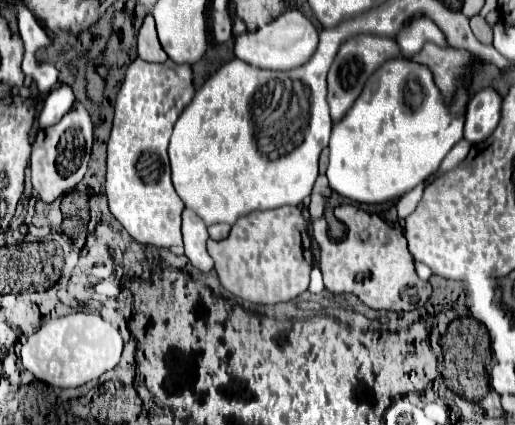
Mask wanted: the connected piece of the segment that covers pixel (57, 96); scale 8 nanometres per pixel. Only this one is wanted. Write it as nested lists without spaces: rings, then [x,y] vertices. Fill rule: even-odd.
[[[62,84],[60,88],[52,90],[50,96],[46,98],[44,106],[42,106],[42,112],[40,112],[40,128],[48,128],[48,126],[54,126],[56,122],[62,120],[62,116],[74,106],[76,102],[76,96],[74,96],[74,90],[66,84]]]

